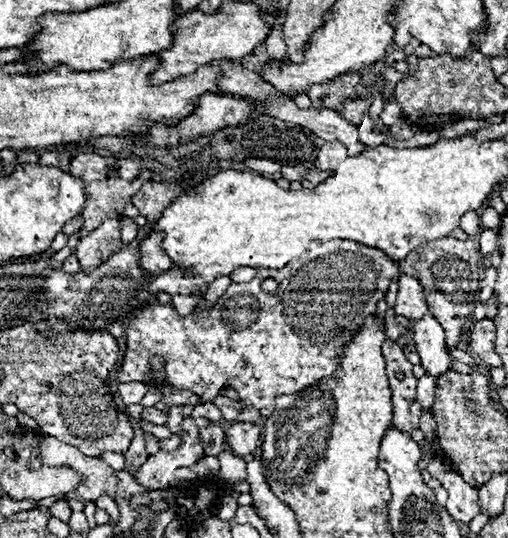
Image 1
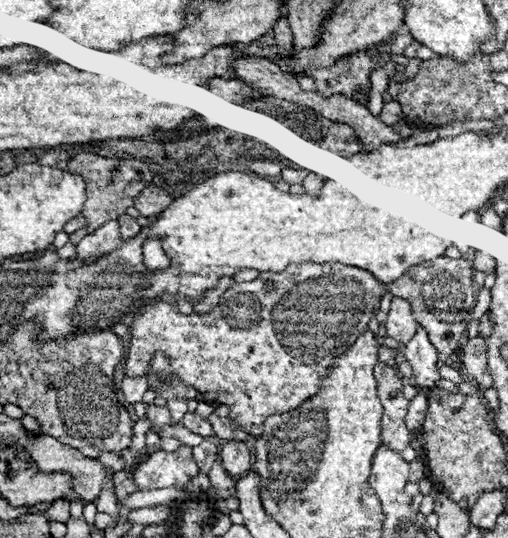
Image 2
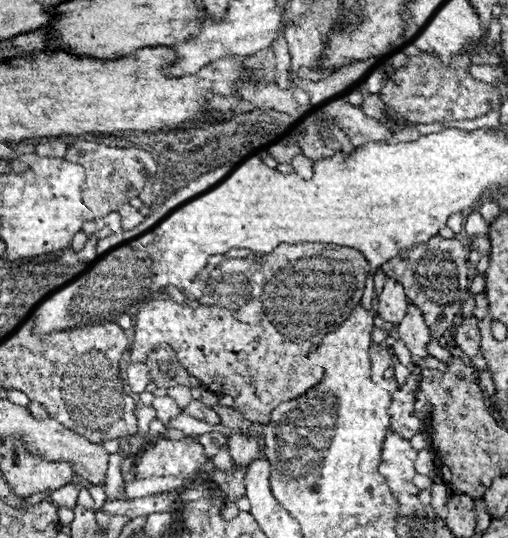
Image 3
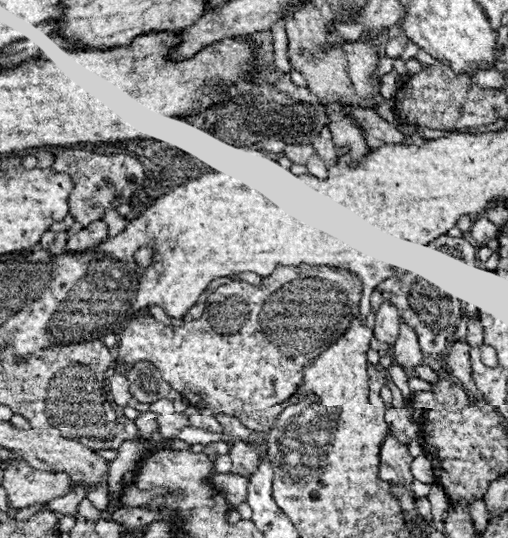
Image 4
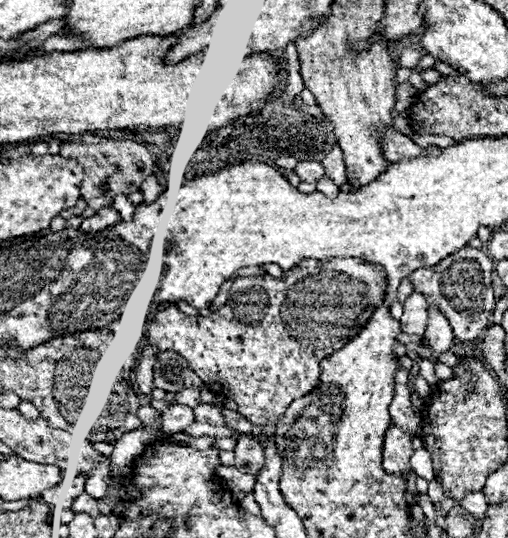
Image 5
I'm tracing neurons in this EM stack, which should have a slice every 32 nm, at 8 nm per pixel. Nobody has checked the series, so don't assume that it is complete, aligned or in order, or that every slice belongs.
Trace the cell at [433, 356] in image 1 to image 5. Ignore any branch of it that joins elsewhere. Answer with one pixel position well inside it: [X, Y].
[438, 338]

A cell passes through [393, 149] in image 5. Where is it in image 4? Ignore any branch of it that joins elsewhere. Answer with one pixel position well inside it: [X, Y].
[379, 133]

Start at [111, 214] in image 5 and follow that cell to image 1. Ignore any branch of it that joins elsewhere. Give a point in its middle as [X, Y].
[98, 247]

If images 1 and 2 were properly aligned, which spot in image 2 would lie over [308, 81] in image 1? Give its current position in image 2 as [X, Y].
[315, 64]

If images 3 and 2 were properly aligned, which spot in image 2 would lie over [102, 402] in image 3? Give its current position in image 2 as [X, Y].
[97, 414]

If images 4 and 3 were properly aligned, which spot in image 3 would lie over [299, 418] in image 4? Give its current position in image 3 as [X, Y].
[297, 412]

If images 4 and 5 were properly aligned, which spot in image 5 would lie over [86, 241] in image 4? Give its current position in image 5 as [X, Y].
[97, 227]

